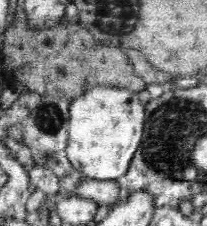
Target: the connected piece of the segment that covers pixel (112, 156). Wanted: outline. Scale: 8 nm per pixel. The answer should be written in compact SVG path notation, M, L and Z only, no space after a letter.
M94 86L83 92L70 105L68 159L87 178L117 180L126 175L142 141L145 125L145 106L138 94L116 86Z

